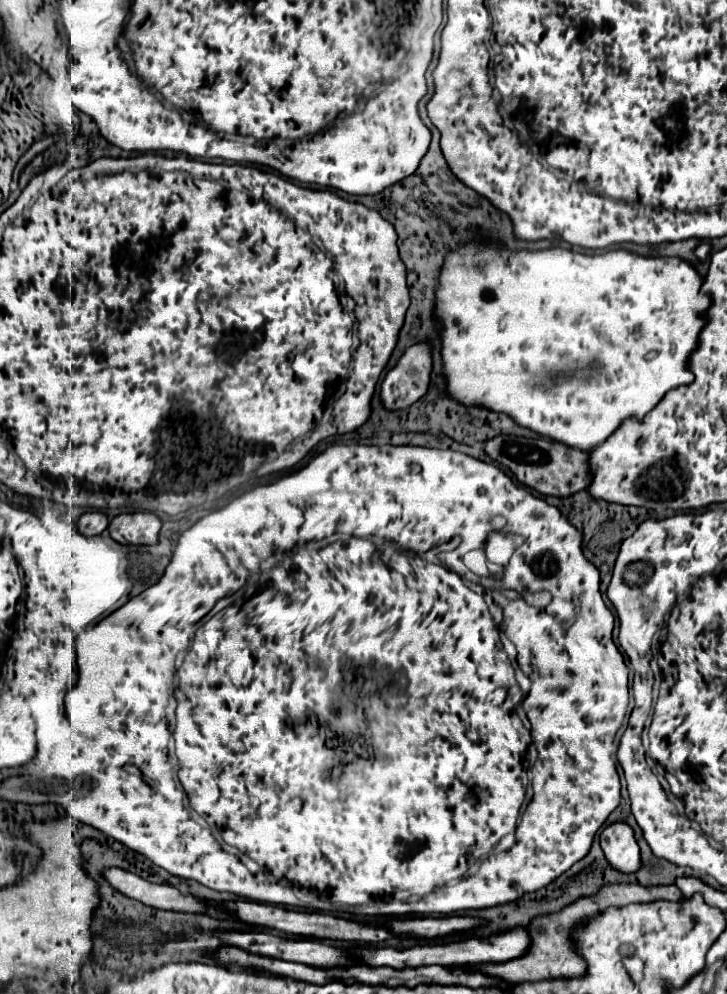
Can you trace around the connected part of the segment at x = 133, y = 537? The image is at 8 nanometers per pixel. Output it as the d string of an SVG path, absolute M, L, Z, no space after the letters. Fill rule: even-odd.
M151 512L119 514L111 520L107 530L119 544L157 544L161 520Z

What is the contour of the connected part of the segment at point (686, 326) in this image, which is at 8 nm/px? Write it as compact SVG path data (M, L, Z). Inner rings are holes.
M475 238L471 242L459 244L443 260L443 268L439 270L439 286L435 288L435 308L433 308L433 320L439 324L445 392L459 404L507 414L515 424L529 428L545 438L551 438L571 448L579 448L581 452L591 452L595 446L605 442L625 420L635 418L641 422L643 416L649 410L653 410L669 390L691 384L695 380L695 376L689 370L689 358L699 344L699 334L707 324L705 312L711 306L711 296L703 292L701 286L703 286L701 274L693 268L693 264L689 264L679 256L651 258L651 256L633 254L623 248L609 250L603 254L593 254L593 256L563 250L559 246L551 246L543 250L511 250L507 244L501 244L501 242L495 244L495 240L487 240L487 238ZM593 328L603 328L603 340L593 340ZM523 342L529 342L529 348L523 348ZM561 344L563 346L567 344L569 350L557 352L559 350L557 346Z

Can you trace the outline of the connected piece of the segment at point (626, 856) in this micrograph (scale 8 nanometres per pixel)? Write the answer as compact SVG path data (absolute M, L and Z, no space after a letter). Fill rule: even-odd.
M613 822L609 824L601 836L601 848L605 852L605 858L615 870L621 872L633 872L639 870L639 846L633 838L633 828L625 822Z

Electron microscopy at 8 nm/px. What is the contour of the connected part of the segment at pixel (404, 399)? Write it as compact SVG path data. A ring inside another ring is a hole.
M417 344L405 350L393 370L387 372L381 384L381 404L385 410L405 410L417 402L429 386L431 356L427 344Z

